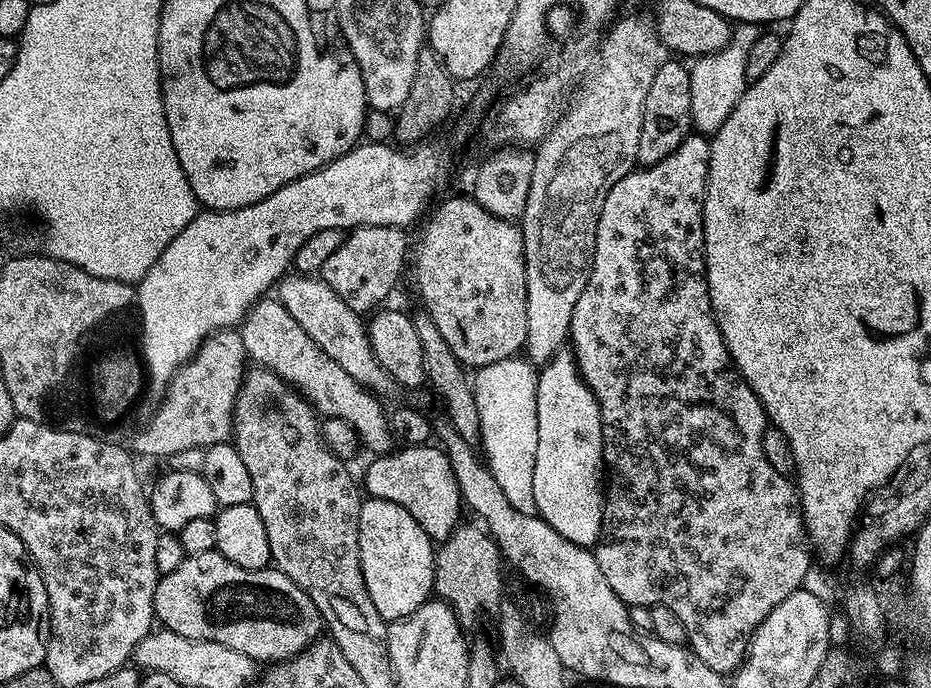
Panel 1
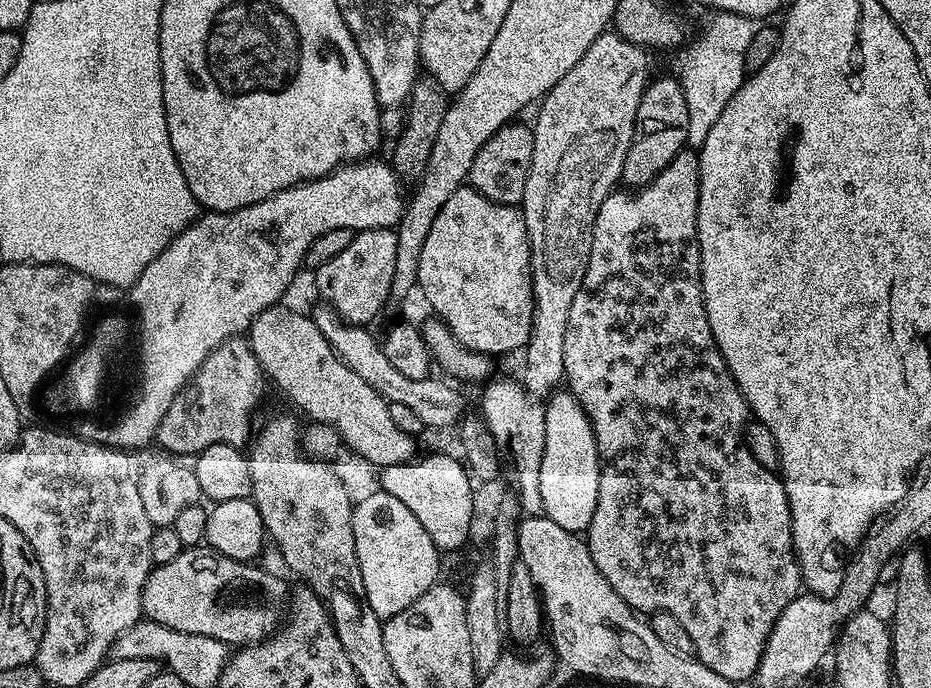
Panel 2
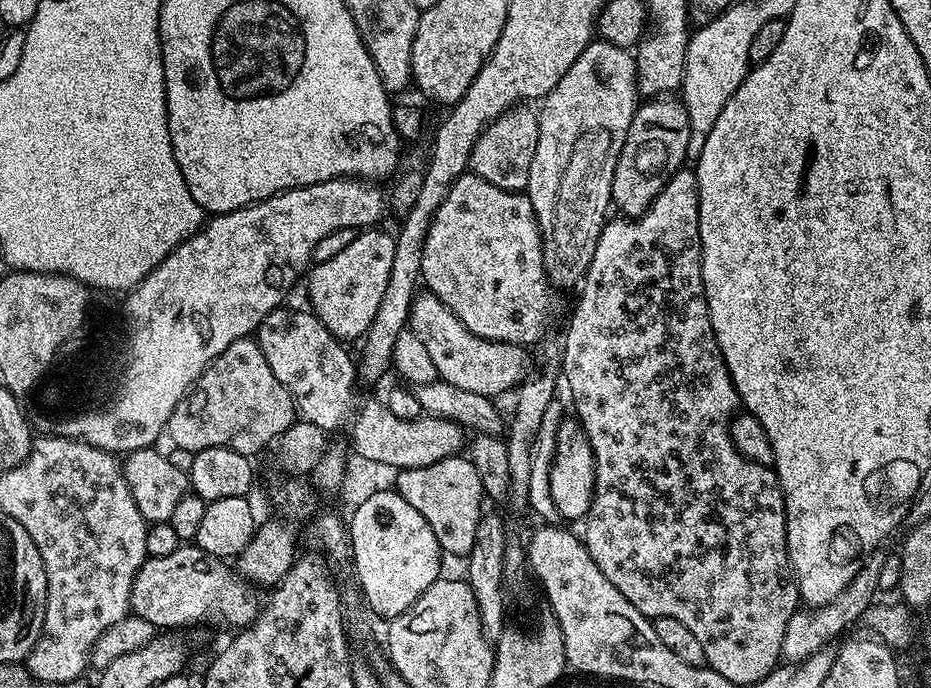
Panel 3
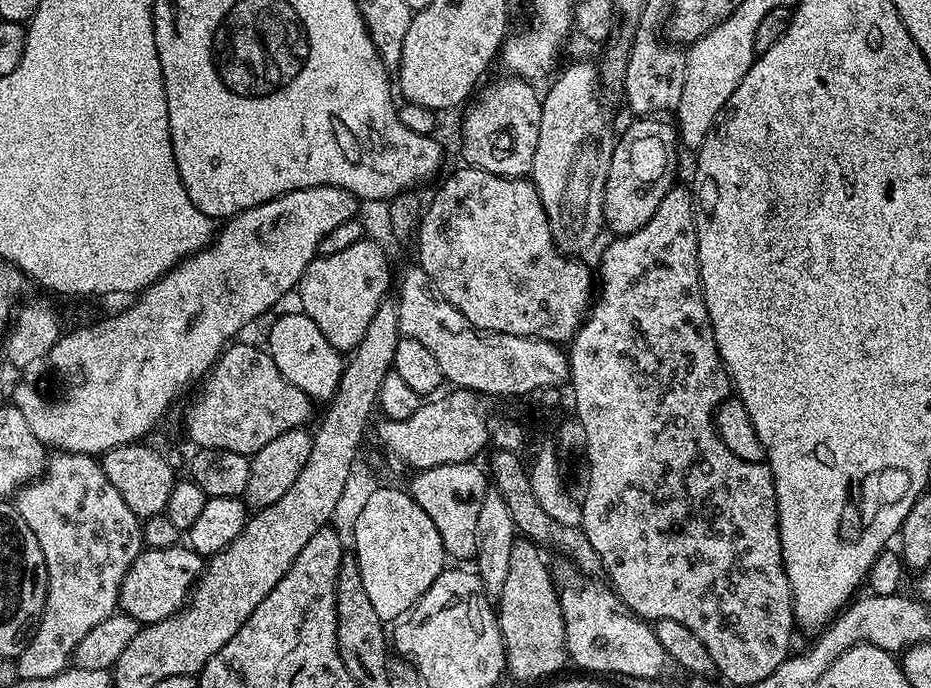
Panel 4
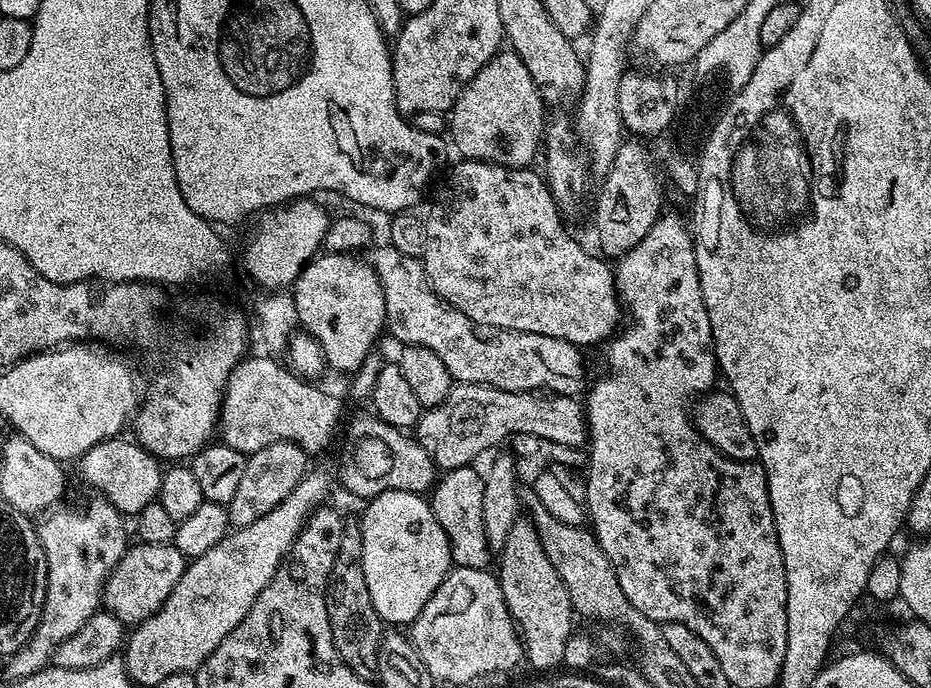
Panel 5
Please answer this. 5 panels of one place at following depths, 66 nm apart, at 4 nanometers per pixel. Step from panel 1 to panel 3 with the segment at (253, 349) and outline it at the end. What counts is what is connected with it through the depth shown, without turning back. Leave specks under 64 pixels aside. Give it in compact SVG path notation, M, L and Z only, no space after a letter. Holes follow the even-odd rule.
M288 307L274 309L256 329L254 339L262 354L266 354L274 378L286 386L303 419L314 422L314 426L329 434L335 434L348 424L353 453L401 470L430 466L461 451L466 436L461 426L452 420L425 414L416 420L394 418L387 403L380 401L379 404L376 400L364 400L356 408L358 364L354 356L344 349L347 347L334 334L330 334L330 330L326 330L326 326L322 326L312 311L299 312Z

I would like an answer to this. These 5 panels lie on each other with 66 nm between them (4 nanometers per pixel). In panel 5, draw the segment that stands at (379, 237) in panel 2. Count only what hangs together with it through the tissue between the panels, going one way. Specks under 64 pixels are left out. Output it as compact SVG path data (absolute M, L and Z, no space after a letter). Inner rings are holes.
M329 252L308 261L290 288L297 325L318 342L329 369L351 374L367 356L373 355L376 339L385 331L384 287L367 259Z

